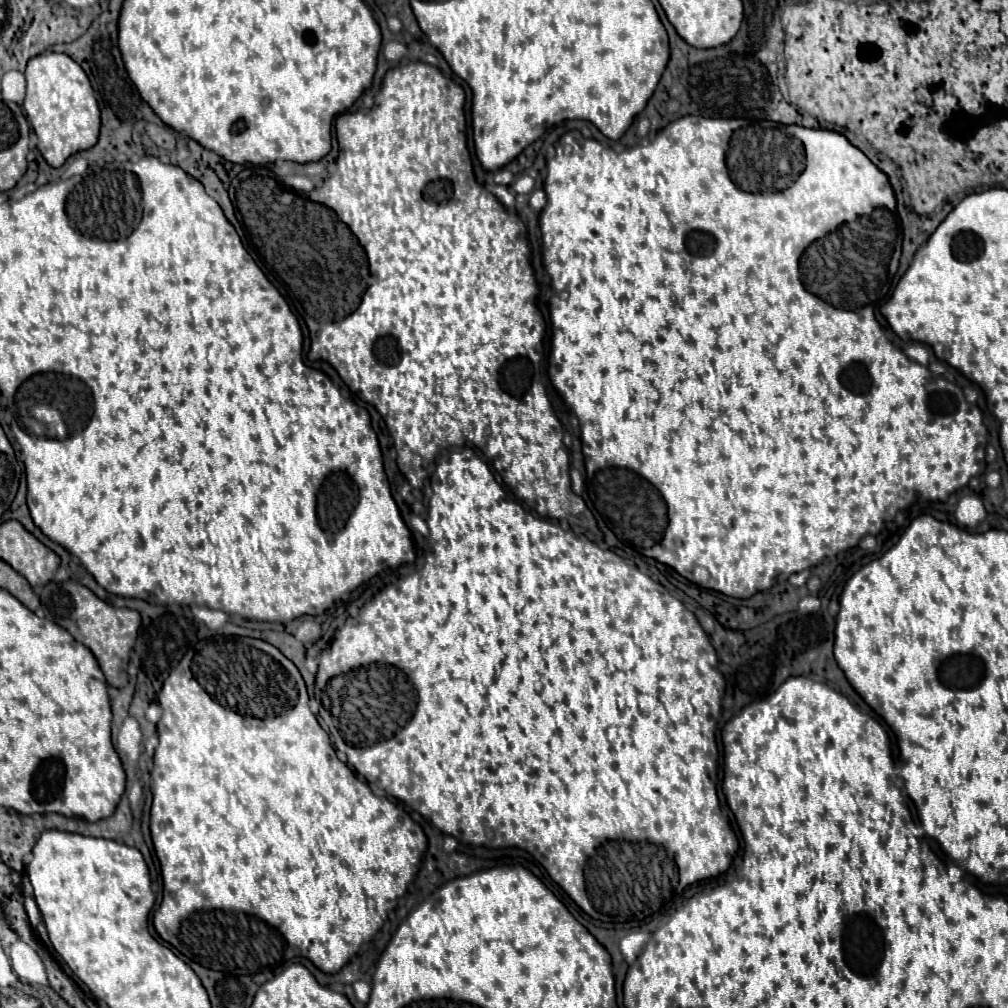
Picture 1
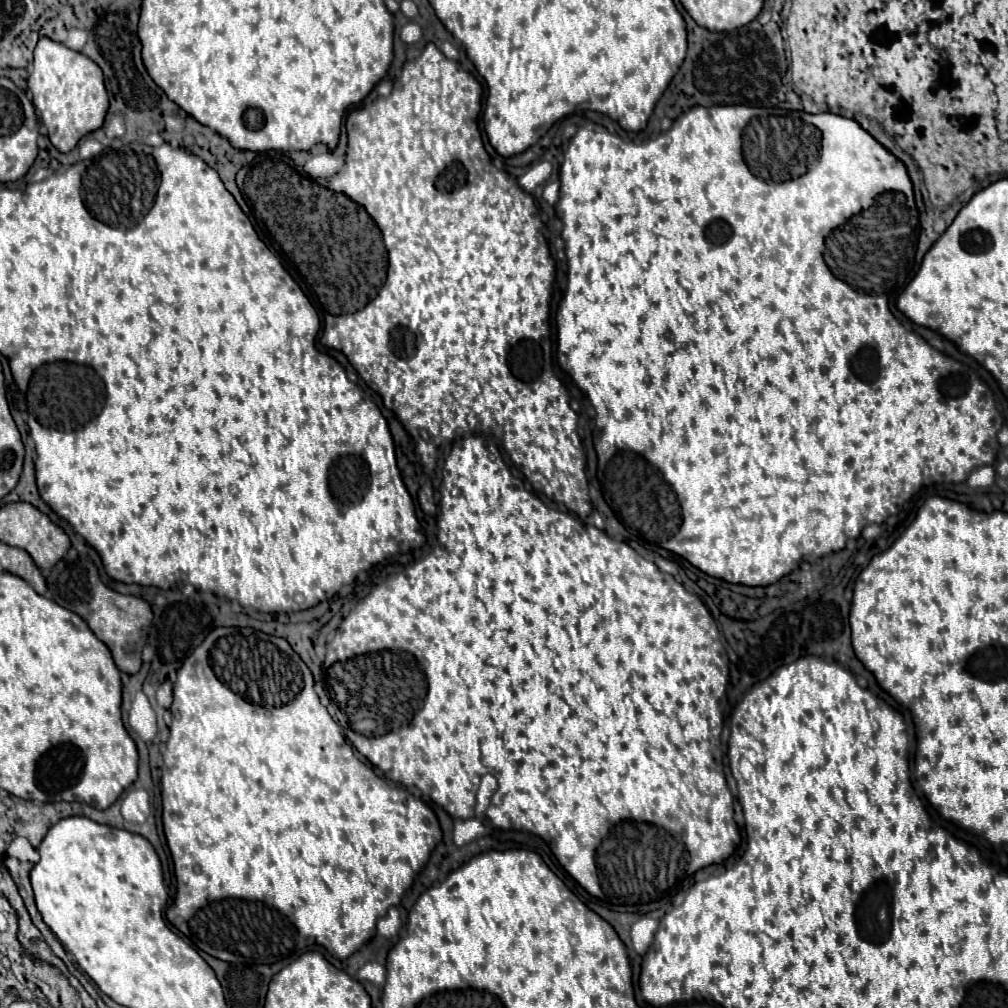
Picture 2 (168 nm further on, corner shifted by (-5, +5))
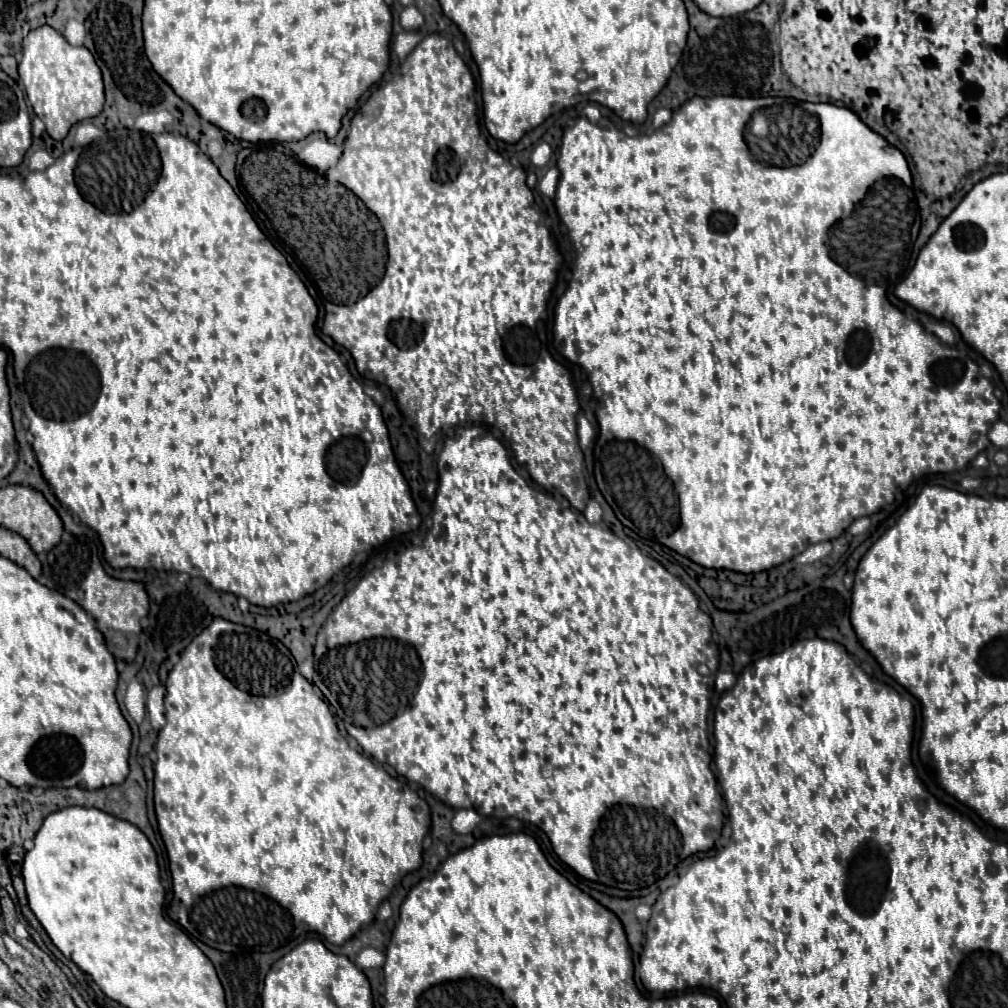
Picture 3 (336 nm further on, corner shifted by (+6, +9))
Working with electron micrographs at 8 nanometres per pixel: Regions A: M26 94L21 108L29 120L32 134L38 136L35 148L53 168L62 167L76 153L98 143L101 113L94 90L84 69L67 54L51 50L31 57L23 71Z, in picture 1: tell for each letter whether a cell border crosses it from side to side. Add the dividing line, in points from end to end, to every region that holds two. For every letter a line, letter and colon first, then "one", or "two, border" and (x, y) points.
A: one

